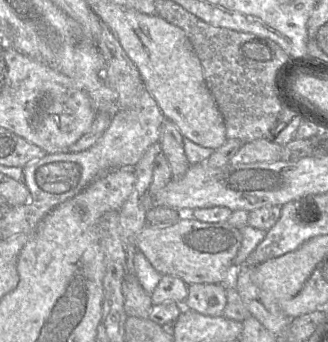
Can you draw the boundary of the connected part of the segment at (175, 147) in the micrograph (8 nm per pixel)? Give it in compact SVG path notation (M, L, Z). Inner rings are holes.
M166 119L161 125L159 143L172 172L172 179L180 179L190 164L184 151L184 137L176 125Z

